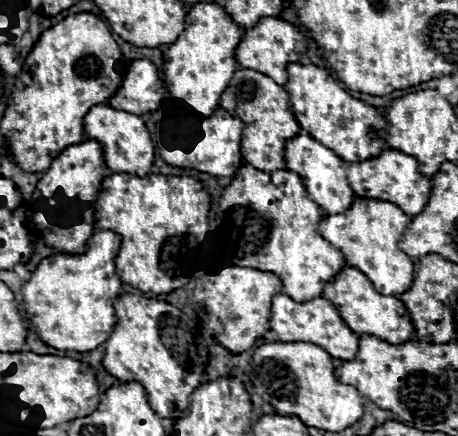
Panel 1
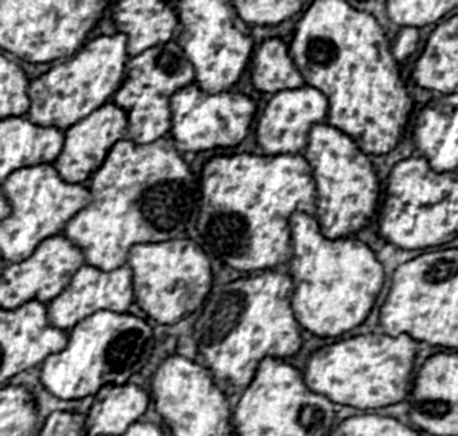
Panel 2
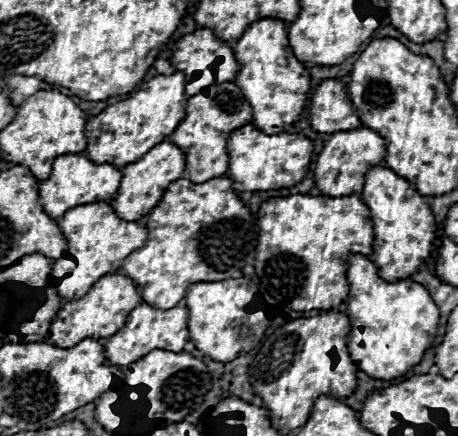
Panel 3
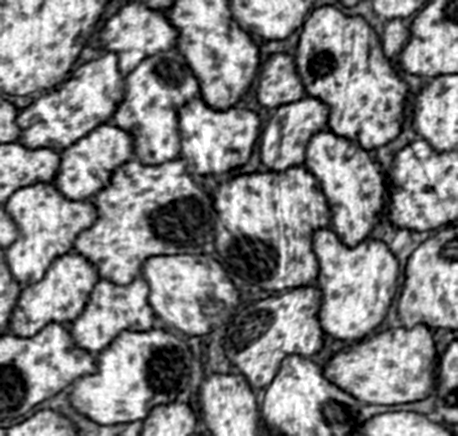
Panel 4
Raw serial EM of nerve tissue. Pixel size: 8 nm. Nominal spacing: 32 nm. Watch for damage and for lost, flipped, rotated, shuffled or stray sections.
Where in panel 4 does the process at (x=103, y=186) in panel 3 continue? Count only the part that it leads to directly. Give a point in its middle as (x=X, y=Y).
(x=13, y=166)

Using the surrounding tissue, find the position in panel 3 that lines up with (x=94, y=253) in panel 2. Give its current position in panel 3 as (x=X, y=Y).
(x=148, y=292)

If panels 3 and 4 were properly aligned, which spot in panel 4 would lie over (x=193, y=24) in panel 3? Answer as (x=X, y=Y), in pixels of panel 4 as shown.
(x=115, y=2)

